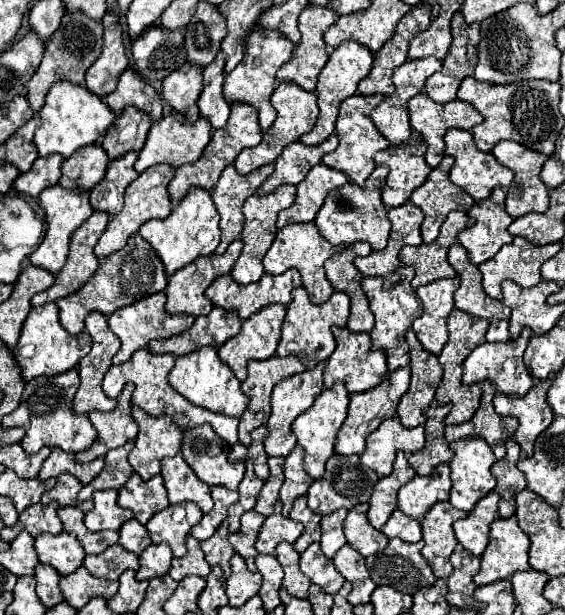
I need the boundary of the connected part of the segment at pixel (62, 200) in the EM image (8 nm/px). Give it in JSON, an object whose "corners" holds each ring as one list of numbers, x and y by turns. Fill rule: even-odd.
{"corners":[[53,185,45,189,39,195,39,205,47,213,47,233,41,241,41,245,31,253,29,261,37,267,45,267,51,273,57,273,65,261,67,261,67,251,69,251,69,237,71,233,93,213,89,205,89,191,77,191,77,189,63,189,61,185]]}

